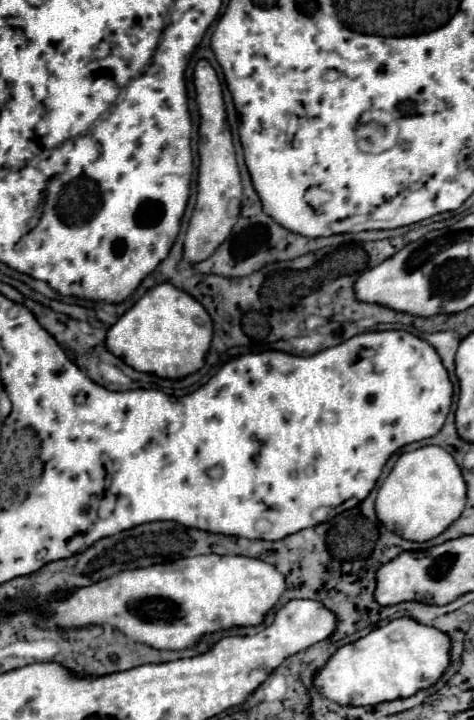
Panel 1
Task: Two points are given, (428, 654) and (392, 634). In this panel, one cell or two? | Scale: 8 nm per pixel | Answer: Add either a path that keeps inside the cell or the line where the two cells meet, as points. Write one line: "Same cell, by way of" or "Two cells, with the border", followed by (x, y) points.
Same cell, by way of (411, 638)

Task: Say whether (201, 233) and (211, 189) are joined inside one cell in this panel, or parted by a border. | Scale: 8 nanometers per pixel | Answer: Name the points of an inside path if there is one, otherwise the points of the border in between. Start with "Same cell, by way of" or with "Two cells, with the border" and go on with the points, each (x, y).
Same cell, by way of (214, 223)

